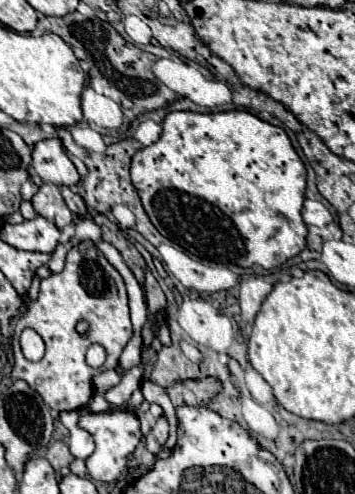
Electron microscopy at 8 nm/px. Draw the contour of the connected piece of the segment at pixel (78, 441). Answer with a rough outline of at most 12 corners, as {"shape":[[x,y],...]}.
{"shape":[[67,416],[70,428],[69,451],[73,457],[87,459],[95,449],[95,443],[87,431],[79,429],[74,419]]}

